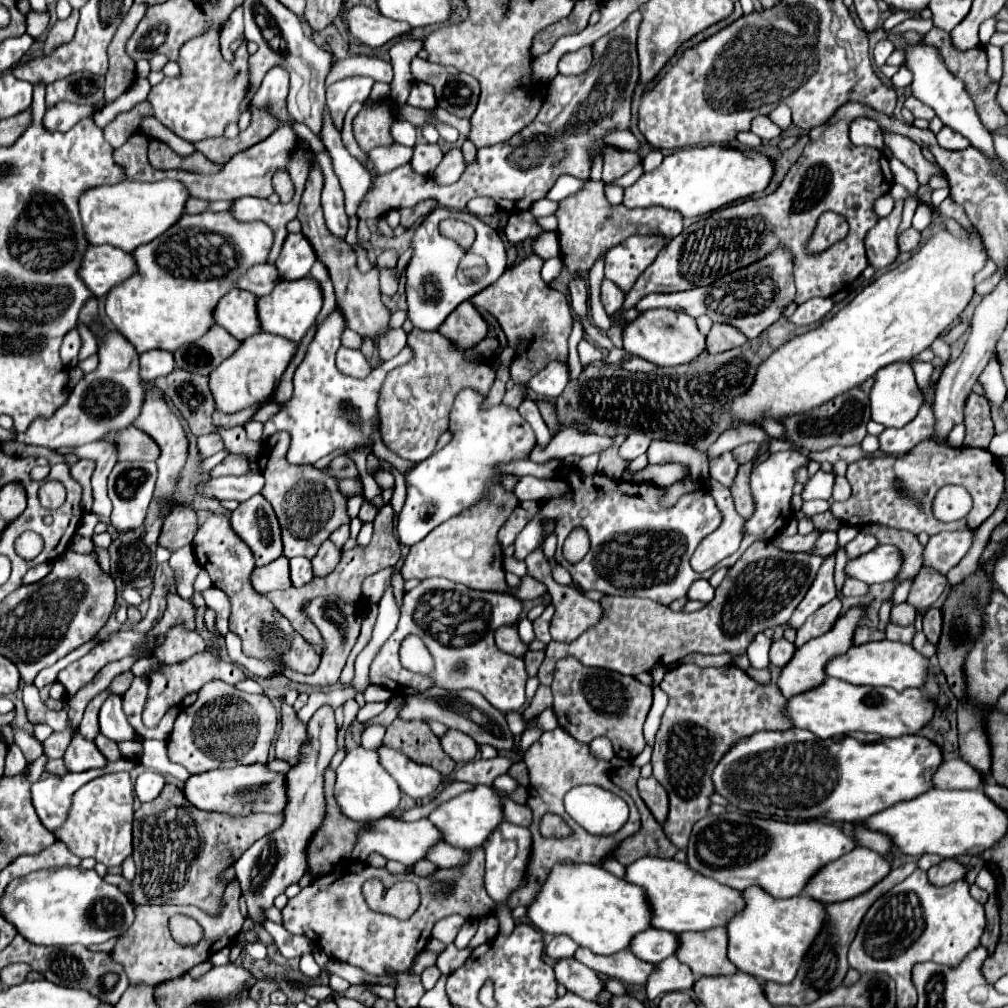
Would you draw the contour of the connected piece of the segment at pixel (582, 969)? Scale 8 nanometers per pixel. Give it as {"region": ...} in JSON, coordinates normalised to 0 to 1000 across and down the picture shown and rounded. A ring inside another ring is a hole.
{"region":[[[569,949],[552,953],[550,965],[552,965],[552,973],[556,977],[560,977],[562,983],[567,983],[583,993],[589,993],[595,987],[595,983],[599,981],[591,963],[573,955]]]}

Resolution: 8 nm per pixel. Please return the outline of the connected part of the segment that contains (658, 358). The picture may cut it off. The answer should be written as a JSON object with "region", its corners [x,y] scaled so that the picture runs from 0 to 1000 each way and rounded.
{"region":[[[643,307],[637,309],[629,318],[623,318],[617,324],[619,346],[625,352],[637,354],[653,364],[669,364],[677,360],[685,360],[700,346],[700,334],[692,328],[690,318],[677,309],[667,307]]]}

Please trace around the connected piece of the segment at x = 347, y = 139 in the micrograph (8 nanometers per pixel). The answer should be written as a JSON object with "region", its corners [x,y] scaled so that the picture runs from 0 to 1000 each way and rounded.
{"region":[[[351,102],[351,104],[349,104],[347,108],[345,108],[345,112],[343,112],[341,118],[340,127],[338,129],[338,136],[345,151],[356,161],[361,163],[361,161],[363,161],[364,158],[364,153],[360,151],[354,143],[351,137],[349,123],[351,119],[351,114],[355,112],[355,108],[359,108],[359,104],[361,104],[361,102]]]}

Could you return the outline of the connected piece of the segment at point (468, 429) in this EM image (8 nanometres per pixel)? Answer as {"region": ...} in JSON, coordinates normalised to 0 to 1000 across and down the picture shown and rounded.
{"region":[[[466,384],[458,386],[450,396],[450,404],[446,408],[446,439],[401,471],[404,491],[393,520],[393,530],[399,541],[411,541],[419,537],[431,523],[476,497],[486,479],[498,477],[504,487],[508,487],[512,481],[514,471],[494,469],[490,463],[498,457],[524,453],[526,445],[532,439],[530,428],[520,416],[516,418],[514,406],[500,400],[480,406],[480,398],[482,394],[474,388]]]}

